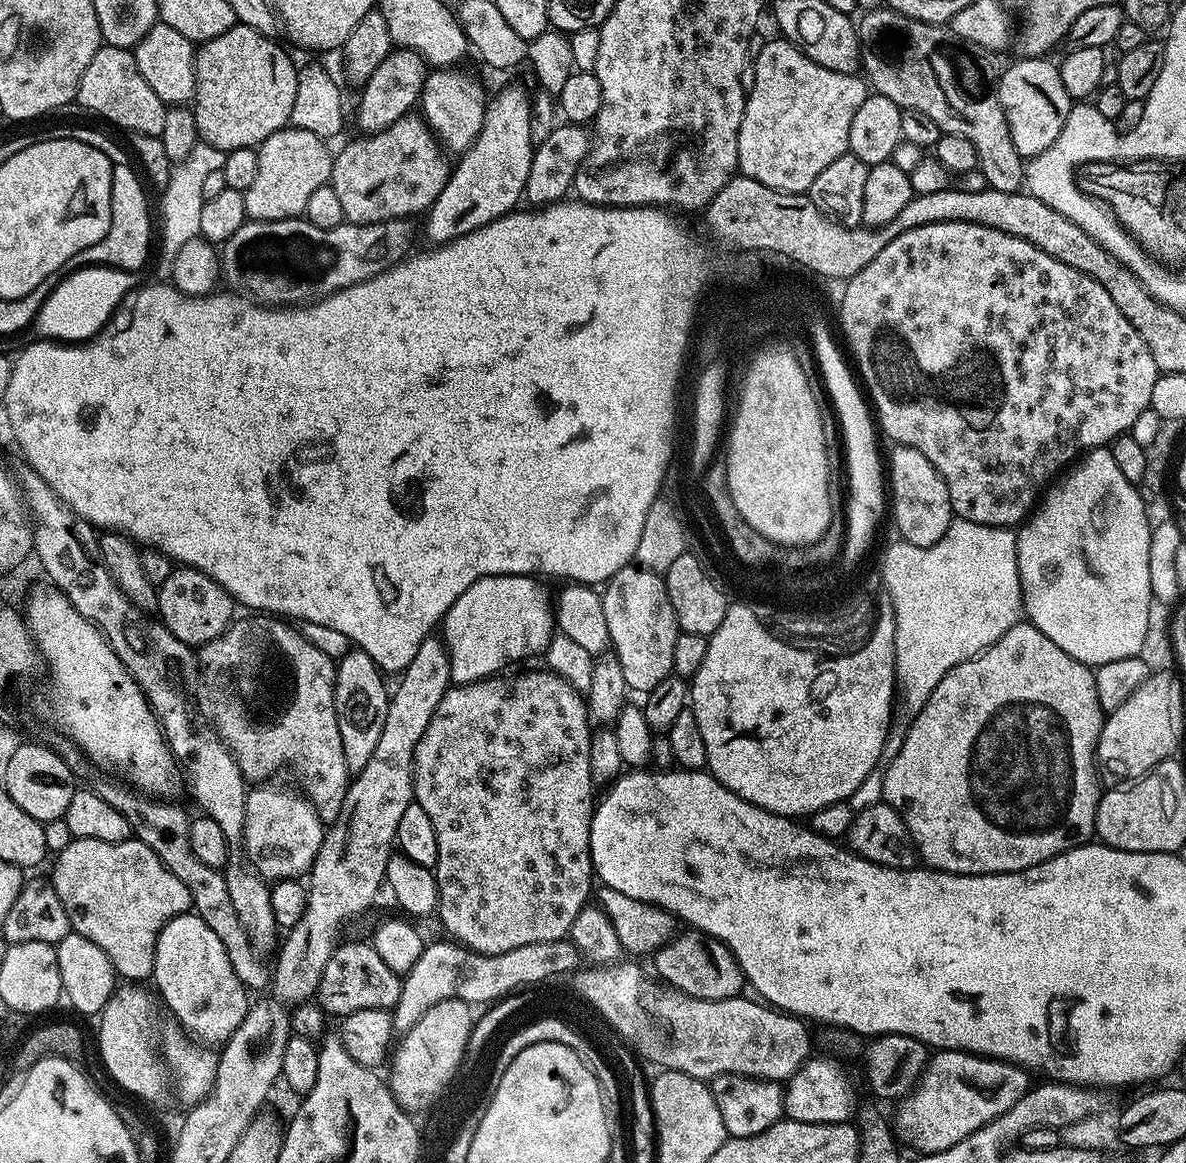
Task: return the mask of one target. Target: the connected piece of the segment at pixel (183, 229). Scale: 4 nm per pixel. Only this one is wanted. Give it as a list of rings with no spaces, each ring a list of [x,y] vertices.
[[[197,141],[188,158],[183,163],[173,167],[170,182],[161,191],[162,202],[160,204],[160,216],[164,221],[159,221],[158,232],[164,235],[164,249],[159,253],[158,260],[171,260],[174,262],[174,254],[186,246],[186,242],[197,239],[200,236],[198,221],[202,219],[202,206],[204,195],[202,194],[203,179],[208,174],[223,171],[228,153],[210,146],[204,141]]]

